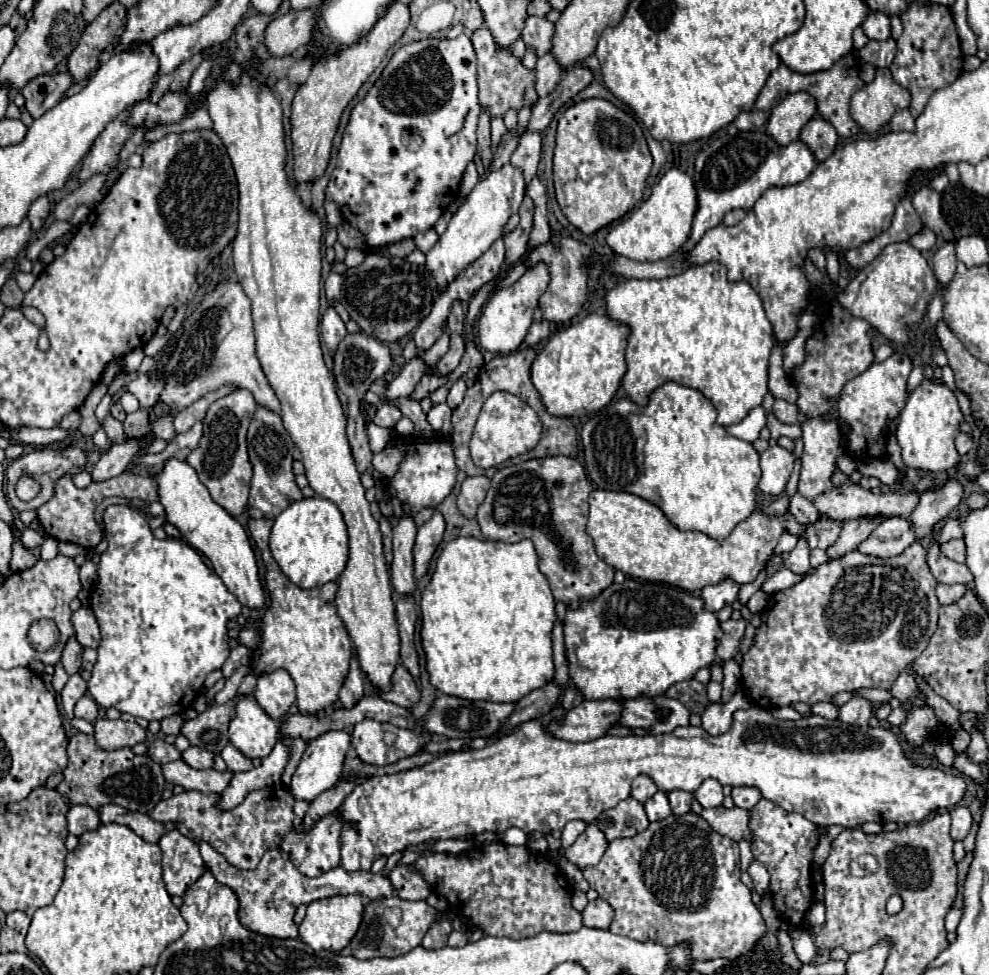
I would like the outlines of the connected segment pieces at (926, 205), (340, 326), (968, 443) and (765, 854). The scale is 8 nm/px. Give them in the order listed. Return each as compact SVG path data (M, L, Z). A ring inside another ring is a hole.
M927 186L917 190L913 196L913 206L921 214L921 220L927 228L931 228L937 236L943 236L945 240L953 240L953 232L941 216L941 196L935 190Z
M329 306L321 318L321 336L323 336L323 342L327 344L329 352L333 354L333 350L337 348L337 344L341 342L341 338L347 334L345 330L345 324L343 320L339 318L339 314Z
M961 432L961 434L955 438L955 448L957 448L959 456L965 456L965 454L967 454L967 452L973 448L973 438Z
M761 798L757 806L753 806L749 826L753 830L753 844L751 844L753 856L761 864L765 864L765 868L771 874L771 892L775 908L779 910L783 920L801 926L805 912L813 902L809 870L811 870L813 850L817 846L817 826L809 822L805 816L787 812L765 798Z

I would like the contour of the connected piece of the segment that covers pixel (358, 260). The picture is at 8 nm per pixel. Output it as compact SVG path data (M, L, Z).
M347 250L347 256L345 256L343 264L347 268L355 268L355 266L363 264L363 260L365 260L365 252L363 250Z

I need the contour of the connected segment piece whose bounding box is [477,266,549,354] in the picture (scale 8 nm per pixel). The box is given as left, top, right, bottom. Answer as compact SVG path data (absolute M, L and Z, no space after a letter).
M535 266L533 270L527 270L515 284L509 288L497 290L487 304L483 306L479 318L477 318L477 336L479 336L479 346L487 352L493 354L509 354L519 348L523 342L531 320L533 320L533 310L537 306L539 296L545 292L545 286L549 282L549 274L545 266Z

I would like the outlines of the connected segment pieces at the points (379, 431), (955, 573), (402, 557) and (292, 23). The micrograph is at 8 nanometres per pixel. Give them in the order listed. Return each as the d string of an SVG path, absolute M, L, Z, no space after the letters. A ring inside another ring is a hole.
M373 422L367 424L367 436L369 436L369 446L373 454L379 454L389 444L389 429L375 426Z
M939 546L929 548L927 564L929 564L935 580L941 584L969 584L973 580L973 574L969 572L969 568L965 564L959 564L959 562L945 558L939 552Z
M403 512L393 528L393 564L391 584L397 594L411 594L415 590L413 580L413 544L417 526L409 512Z
M317 8L291 10L289 14L275 18L265 32L265 44L275 56L293 54L301 46L307 46L315 34Z

